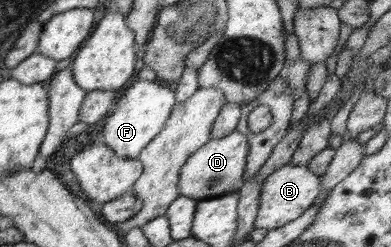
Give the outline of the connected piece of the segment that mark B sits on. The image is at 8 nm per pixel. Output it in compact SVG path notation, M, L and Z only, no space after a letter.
M289 163L277 169L269 177L266 177L261 184L260 202L254 227L269 231L295 221L313 205L313 201L321 193L320 185L320 177L306 166L293 166Z

